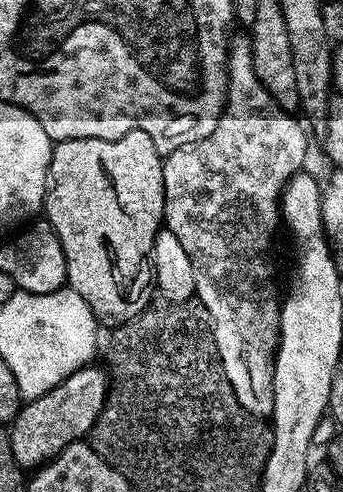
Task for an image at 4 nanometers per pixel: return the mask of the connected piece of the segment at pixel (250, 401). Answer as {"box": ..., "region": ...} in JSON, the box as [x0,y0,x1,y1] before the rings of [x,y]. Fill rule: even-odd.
{"box":[162,33,307,416],"region":[[[246,33],[239,34],[230,39],[227,47],[227,89],[223,112],[217,120],[217,128],[209,132],[201,140],[193,144],[185,144],[174,150],[172,154],[162,159],[163,164],[163,222],[166,229],[181,240],[181,248],[185,248],[185,256],[189,256],[191,273],[195,275],[194,297],[199,298],[198,305],[205,311],[209,319],[211,334],[215,338],[215,347],[219,353],[219,362],[223,366],[223,374],[227,382],[233,388],[241,408],[249,414],[256,416],[270,415],[273,408],[273,372],[275,371],[275,351],[279,348],[279,312],[281,309],[280,295],[275,295],[275,282],[271,279],[271,241],[275,238],[275,229],[281,226],[281,195],[283,187],[294,174],[304,169],[303,161],[307,158],[307,134],[303,131],[304,123],[298,122],[295,116],[288,111],[282,110],[275,101],[271,99],[265,87],[254,74],[253,56],[251,55],[251,40]]]}

